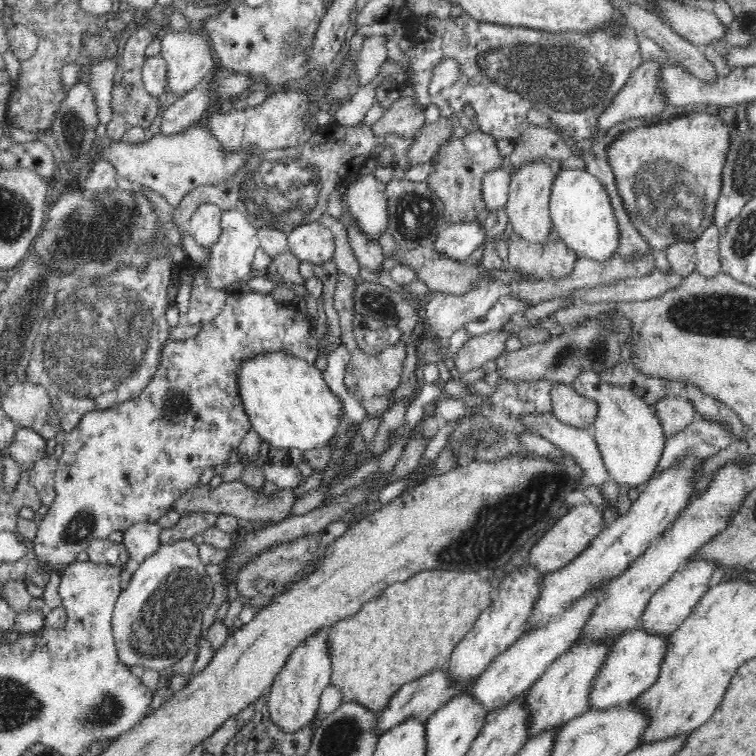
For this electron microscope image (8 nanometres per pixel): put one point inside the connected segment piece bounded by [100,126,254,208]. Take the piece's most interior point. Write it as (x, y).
(171, 165)

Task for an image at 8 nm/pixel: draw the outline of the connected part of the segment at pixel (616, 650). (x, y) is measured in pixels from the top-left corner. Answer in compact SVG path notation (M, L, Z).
M640 626L616 637L589 688L590 708L608 710L625 706L642 691L648 690L659 675L660 663L667 651L667 638L666 634L648 634Z

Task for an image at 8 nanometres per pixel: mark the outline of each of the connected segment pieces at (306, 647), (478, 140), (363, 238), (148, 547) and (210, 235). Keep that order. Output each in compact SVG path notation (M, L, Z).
M326 631L316 632L303 644L296 646L267 692L266 703L270 710L270 720L287 734L298 733L311 724L320 708L322 690L331 684L331 661L327 650Z
M480 129L470 130L462 138L448 138L448 142L439 146L430 161L433 161L433 169L425 181L428 188L444 203L442 216L445 226L477 220L476 216L487 207L482 199L482 178L486 172L500 169L506 162L498 151L496 137Z
M346 194L342 195L341 198L345 208L341 221L345 224L348 240L350 246L352 246L352 251L354 251L356 261L359 262L362 268L368 268L371 272L379 275L384 274L381 265L385 260L385 254L379 245L379 241L368 237L368 235L358 227L358 223L352 219L350 211L348 211L348 207L346 206Z
M137 523L123 531L123 543L129 558L139 564L154 554L161 545L161 528L157 523Z
M202 203L189 220L189 234L200 246L214 244L221 230L221 211L214 203Z

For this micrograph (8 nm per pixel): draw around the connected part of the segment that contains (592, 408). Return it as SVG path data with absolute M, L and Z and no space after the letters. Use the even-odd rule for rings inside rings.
M553 382L550 398L552 414L564 424L586 429L595 419L597 405L578 394L572 384Z

